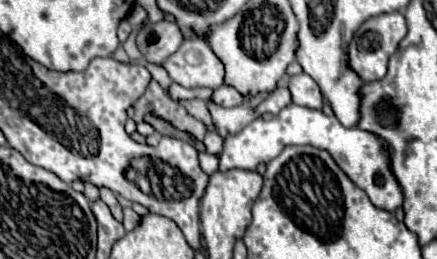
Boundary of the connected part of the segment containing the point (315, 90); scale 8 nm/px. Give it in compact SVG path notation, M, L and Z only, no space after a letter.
M299 73L299 75L289 77L289 91L291 91L295 105L321 111L323 95L319 91L319 85L307 73Z

